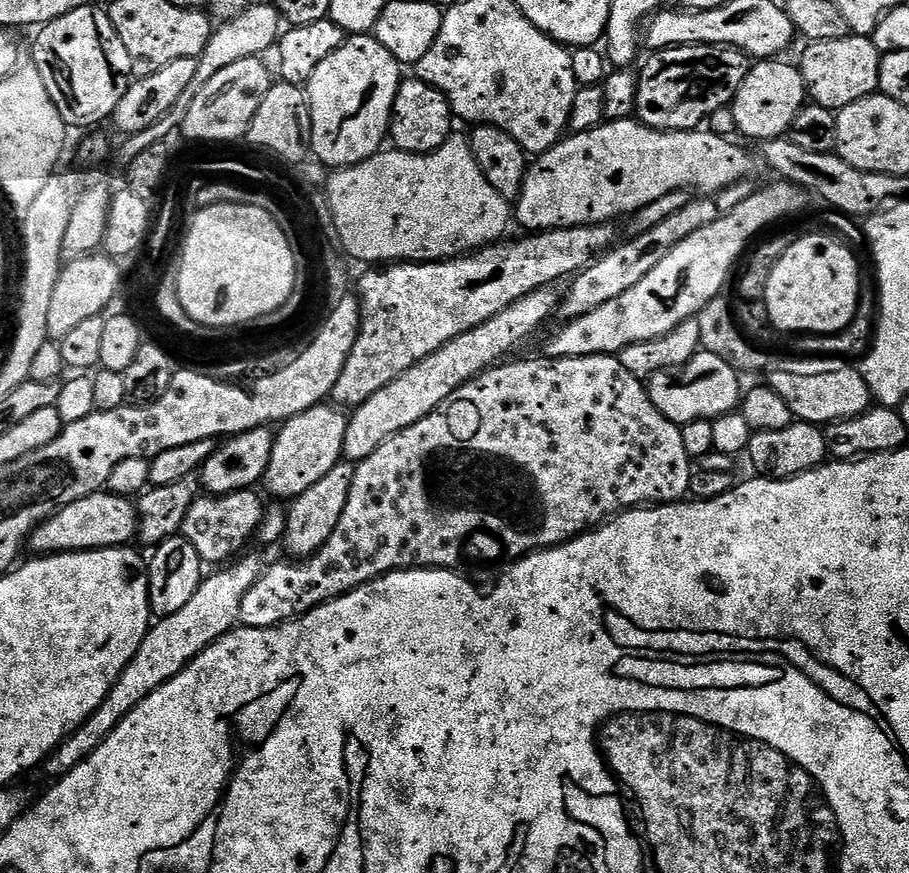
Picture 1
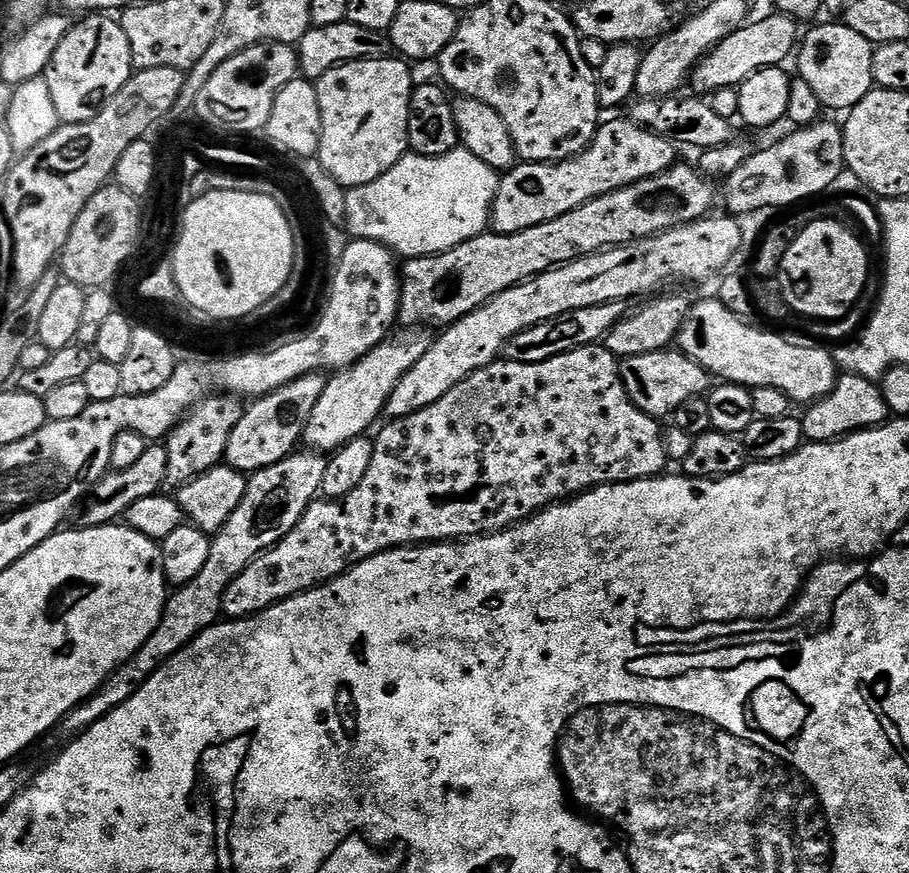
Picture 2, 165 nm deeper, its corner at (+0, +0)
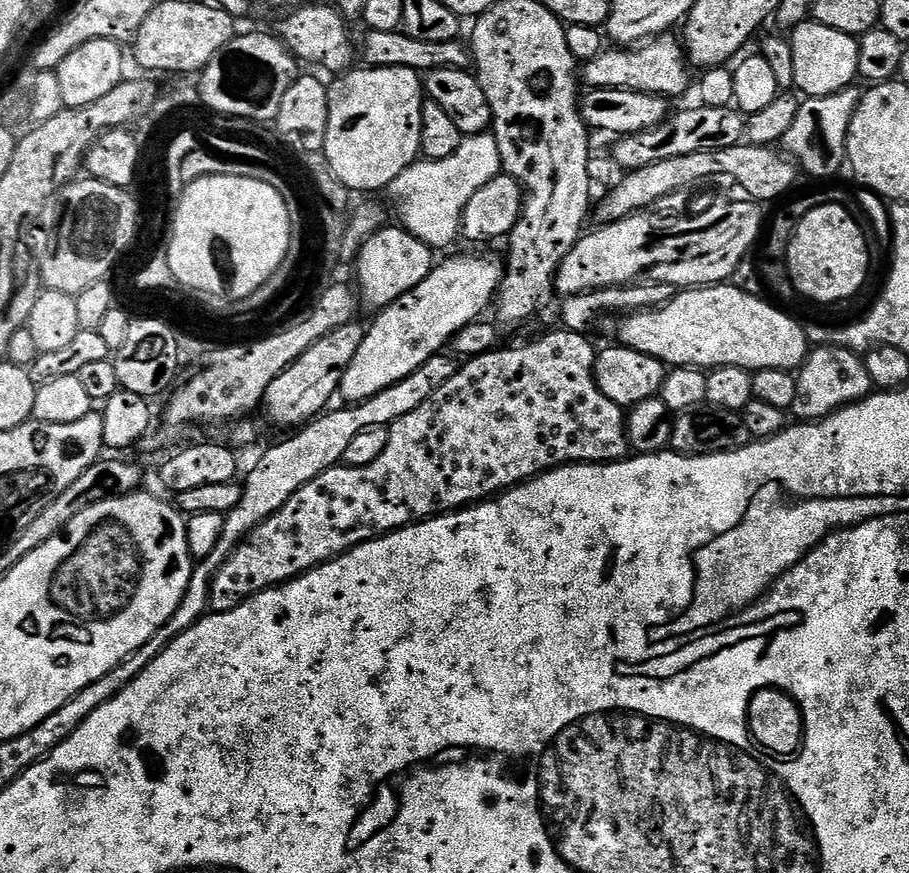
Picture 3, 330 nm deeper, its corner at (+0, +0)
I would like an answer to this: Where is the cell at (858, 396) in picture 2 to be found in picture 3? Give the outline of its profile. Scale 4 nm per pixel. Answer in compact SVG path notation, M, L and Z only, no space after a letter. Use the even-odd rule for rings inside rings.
M836 344L813 347L795 373L795 378L798 390L794 394L794 406L790 412L800 422L824 420L874 392L870 374L864 365L864 356L851 348L840 348Z

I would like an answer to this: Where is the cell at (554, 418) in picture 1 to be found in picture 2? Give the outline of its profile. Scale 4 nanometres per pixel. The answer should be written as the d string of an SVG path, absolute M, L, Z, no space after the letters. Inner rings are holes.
M599 343L533 364L498 358L458 382L450 394L426 410L388 422L374 436L374 458L370 458L366 478L350 494L313 500L282 542L267 548L230 582L223 615L242 620L265 612L282 600L338 579L355 564L391 548L489 536L591 488L659 476L670 464L660 424L657 417L634 406L620 377L620 360Z

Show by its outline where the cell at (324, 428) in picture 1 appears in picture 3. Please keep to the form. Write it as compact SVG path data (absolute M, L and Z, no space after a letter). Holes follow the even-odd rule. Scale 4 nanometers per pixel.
M452 256L441 264L439 261L432 273L418 282L418 286L414 286L414 290L402 294L402 298L398 298L377 315L380 317L372 325L367 325L362 346L358 346L358 354L354 354L354 362L350 362L340 383L339 399L353 405L374 398L374 394L414 374L414 370L418 370L422 362L441 355L456 337L458 330L462 330L467 324L477 323L487 308L489 311L490 305L497 299L500 284L504 281L504 265L505 261L496 256Z

